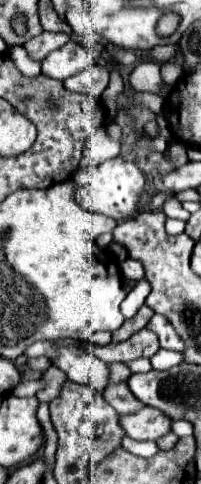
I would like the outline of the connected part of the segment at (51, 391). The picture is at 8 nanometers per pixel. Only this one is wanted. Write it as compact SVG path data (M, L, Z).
M54 365L48 367L42 377L46 379L46 389L42 389L36 397L38 397L38 401L42 401L42 403L50 403L50 401L54 401L54 399L60 395L60 389L62 389L62 385L66 383L68 377L66 377L60 369L56 369Z

